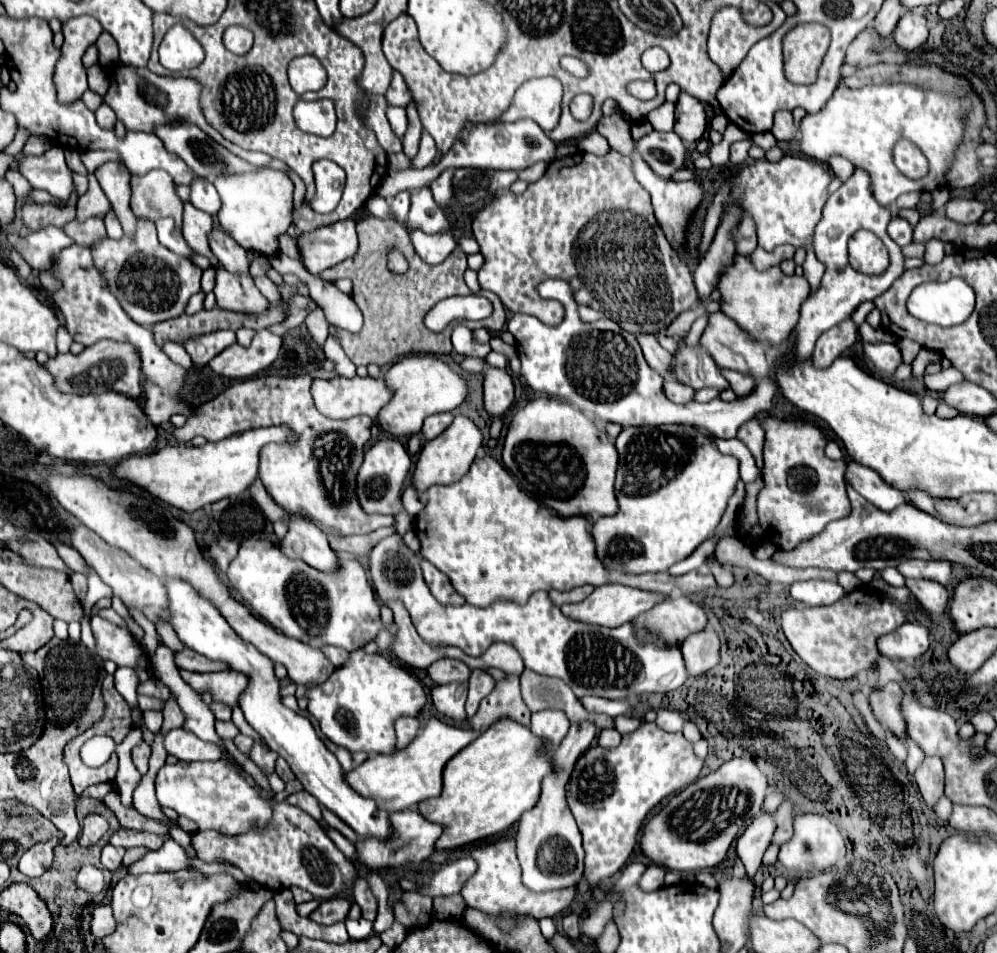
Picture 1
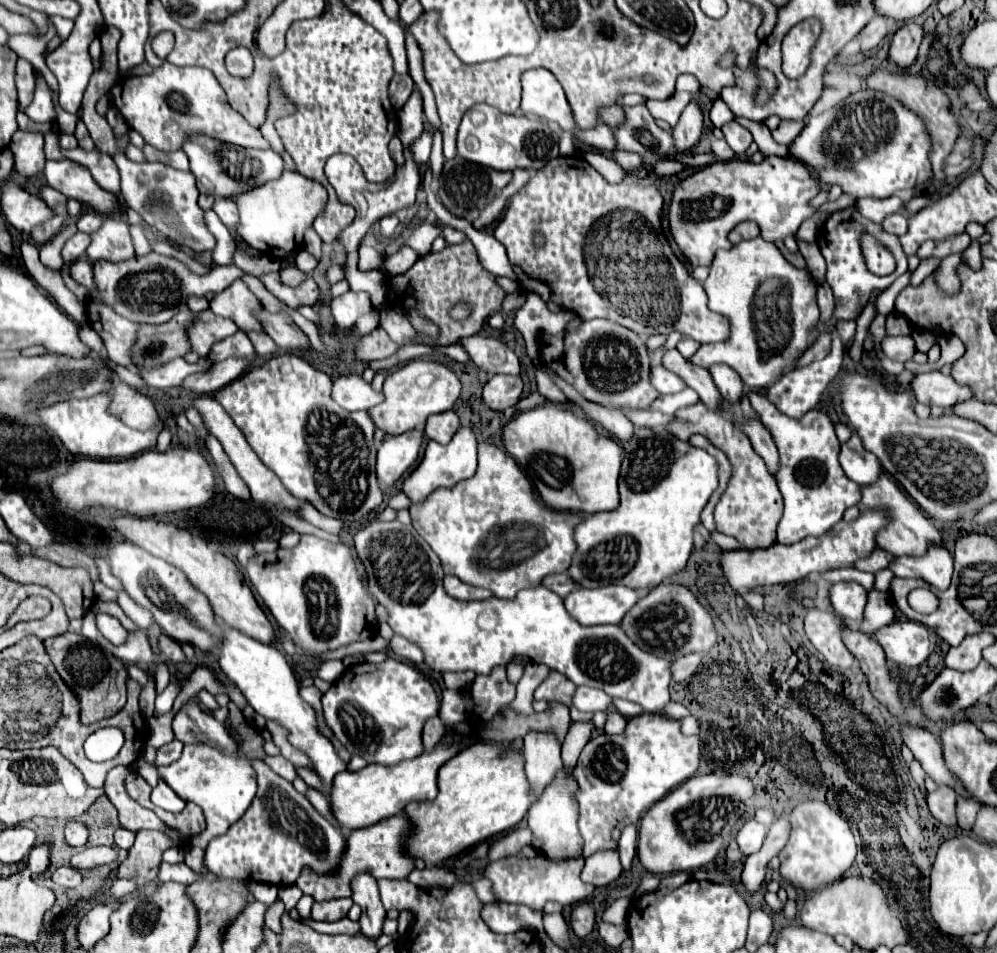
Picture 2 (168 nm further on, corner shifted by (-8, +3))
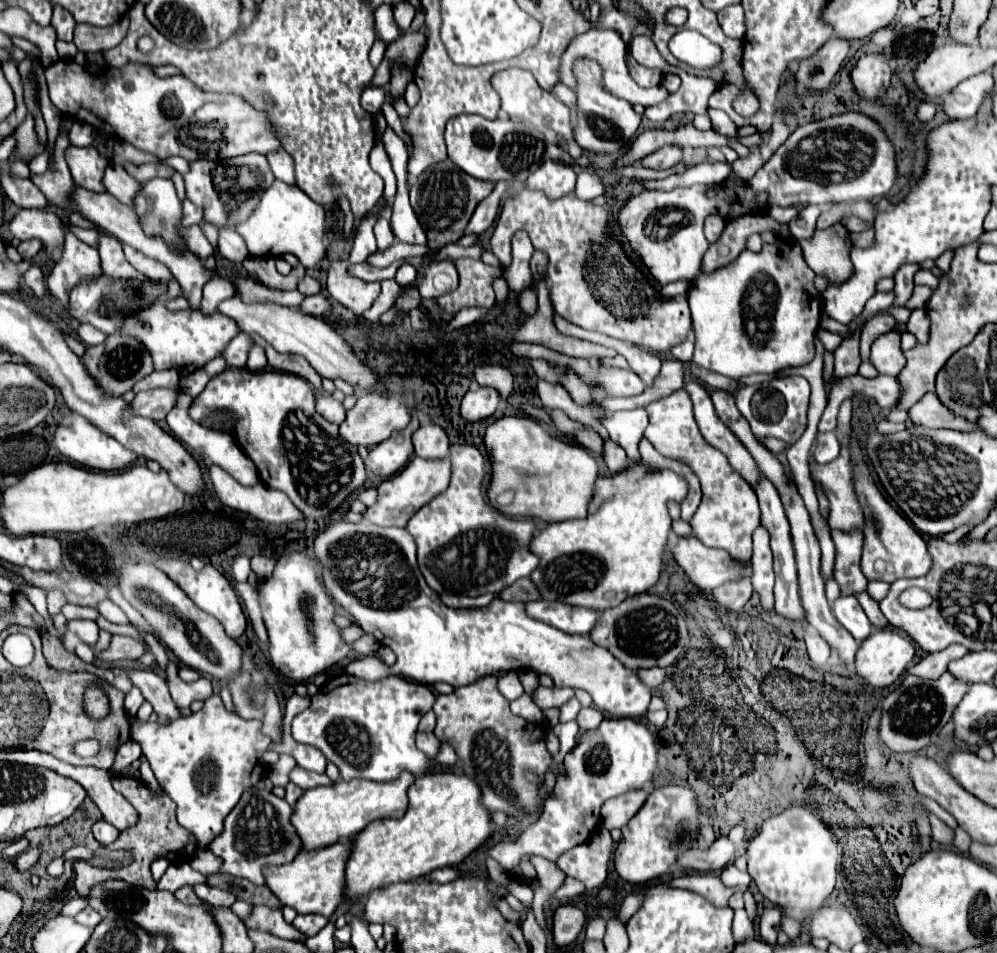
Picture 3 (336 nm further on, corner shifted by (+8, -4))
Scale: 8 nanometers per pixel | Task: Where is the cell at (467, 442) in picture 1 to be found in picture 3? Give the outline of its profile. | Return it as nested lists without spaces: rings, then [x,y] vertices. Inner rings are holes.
[[[414,455],[410,463],[404,467],[402,473],[396,473],[394,477],[386,479],[378,487],[378,501],[374,507],[370,507],[364,517],[380,527],[406,527],[408,519],[428,501],[432,501],[436,495],[440,495],[452,477],[452,463],[450,457],[446,459],[420,459]]]

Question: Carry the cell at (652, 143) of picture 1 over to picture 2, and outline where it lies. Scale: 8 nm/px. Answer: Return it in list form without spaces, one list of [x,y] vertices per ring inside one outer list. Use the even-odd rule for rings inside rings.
[[[618,104],[624,110],[624,122],[616,128],[616,148],[636,152],[650,160],[664,158],[674,144],[672,134],[656,126],[646,106]]]

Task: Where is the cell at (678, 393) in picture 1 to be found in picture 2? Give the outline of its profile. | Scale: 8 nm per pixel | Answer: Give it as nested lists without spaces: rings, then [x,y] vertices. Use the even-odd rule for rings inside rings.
[[[664,366],[652,368],[652,386],[660,394],[672,394],[672,392],[680,392],[680,388],[686,388],[684,380],[680,380],[680,376],[676,376],[674,372],[668,372],[668,368]]]

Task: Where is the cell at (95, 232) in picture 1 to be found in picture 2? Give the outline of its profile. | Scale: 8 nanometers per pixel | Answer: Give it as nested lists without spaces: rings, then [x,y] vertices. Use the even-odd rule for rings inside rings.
[[[106,218],[102,228],[92,234],[92,244],[86,254],[92,262],[96,260],[120,262],[120,260],[130,260],[132,256],[136,256],[126,220]]]

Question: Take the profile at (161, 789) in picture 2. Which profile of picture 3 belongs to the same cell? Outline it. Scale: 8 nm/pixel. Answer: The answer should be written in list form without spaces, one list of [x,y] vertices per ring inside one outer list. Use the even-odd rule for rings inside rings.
[[[142,757],[142,767],[140,767],[140,773],[142,773],[142,781],[144,781],[144,785],[146,787],[150,787],[156,795],[160,793],[158,789],[160,789],[160,785],[158,785],[158,781],[156,781],[156,777],[154,777],[154,773],[152,773],[152,769],[150,769],[150,765],[148,765],[148,761]]]

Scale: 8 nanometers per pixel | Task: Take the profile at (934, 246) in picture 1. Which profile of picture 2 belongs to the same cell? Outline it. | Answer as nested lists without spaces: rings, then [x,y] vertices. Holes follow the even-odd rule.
[[[930,258],[930,260],[922,260],[920,262],[920,266],[912,272],[912,276],[910,276],[910,284],[920,284],[926,276],[930,276],[932,272],[934,272],[934,268],[940,264],[940,260],[934,260],[934,258]]]

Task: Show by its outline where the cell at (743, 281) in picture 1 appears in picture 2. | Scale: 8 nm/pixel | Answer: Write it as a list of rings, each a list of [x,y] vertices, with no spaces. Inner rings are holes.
[[[760,236],[754,240],[744,240],[730,250],[716,252],[714,262],[710,264],[710,276],[704,282],[704,290],[708,294],[708,308],[728,320],[730,334],[724,344],[702,344],[688,360],[704,368],[712,364],[728,364],[740,374],[744,386],[750,390],[764,390],[772,386],[808,348],[808,328],[818,324],[820,318],[816,304],[816,284],[818,282],[806,268],[792,266],[774,244],[762,240]]]

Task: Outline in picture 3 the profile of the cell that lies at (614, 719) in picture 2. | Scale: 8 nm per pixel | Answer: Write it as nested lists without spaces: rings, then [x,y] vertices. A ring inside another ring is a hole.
[[[588,707],[588,709],[582,709],[578,713],[578,719],[576,721],[578,721],[578,725],[580,725],[582,731],[594,731],[602,723],[602,719],[604,719],[604,715],[598,709]]]

